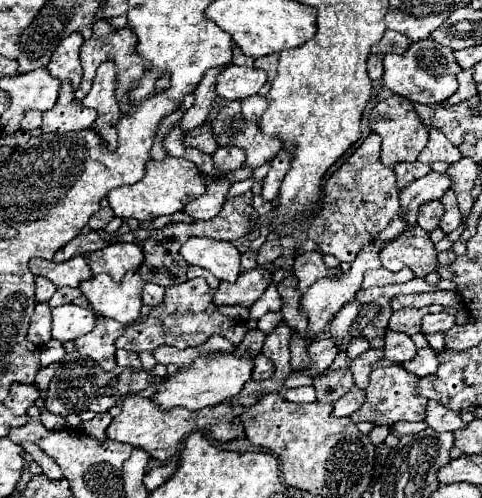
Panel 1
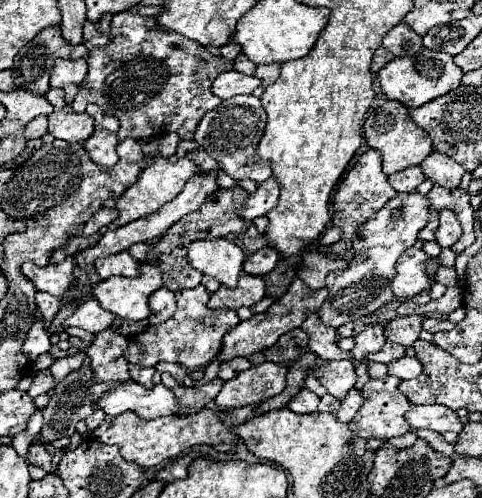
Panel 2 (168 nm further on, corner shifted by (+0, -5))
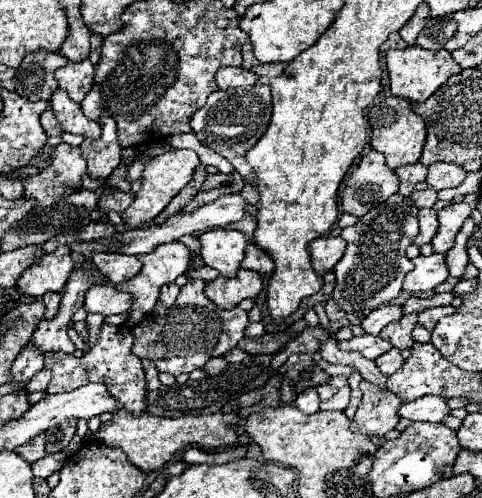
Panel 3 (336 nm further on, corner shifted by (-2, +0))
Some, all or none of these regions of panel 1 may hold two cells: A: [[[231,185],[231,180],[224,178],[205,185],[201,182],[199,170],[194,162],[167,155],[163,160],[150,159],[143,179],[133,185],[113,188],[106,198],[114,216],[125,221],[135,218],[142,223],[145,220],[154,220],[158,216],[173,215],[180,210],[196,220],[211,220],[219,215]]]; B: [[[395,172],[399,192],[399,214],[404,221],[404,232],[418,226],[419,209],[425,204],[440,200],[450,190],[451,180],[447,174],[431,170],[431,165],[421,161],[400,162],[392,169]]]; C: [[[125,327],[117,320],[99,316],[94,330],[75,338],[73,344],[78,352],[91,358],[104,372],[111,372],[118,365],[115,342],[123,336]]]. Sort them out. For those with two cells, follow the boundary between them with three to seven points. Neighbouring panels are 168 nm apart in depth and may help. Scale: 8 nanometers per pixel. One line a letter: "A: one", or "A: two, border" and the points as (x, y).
A: two, border (206, 185), (204, 190), (196, 197), (190, 199), (182, 209)
B: two, border (431, 171), (411, 181), (400, 191)
C: one

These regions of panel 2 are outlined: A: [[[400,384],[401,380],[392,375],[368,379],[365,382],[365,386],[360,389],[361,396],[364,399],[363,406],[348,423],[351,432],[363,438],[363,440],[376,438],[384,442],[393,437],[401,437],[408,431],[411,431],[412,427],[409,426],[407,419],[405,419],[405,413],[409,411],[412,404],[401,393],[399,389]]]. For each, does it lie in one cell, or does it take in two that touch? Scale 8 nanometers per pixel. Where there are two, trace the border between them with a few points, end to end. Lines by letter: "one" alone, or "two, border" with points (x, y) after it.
A: one

